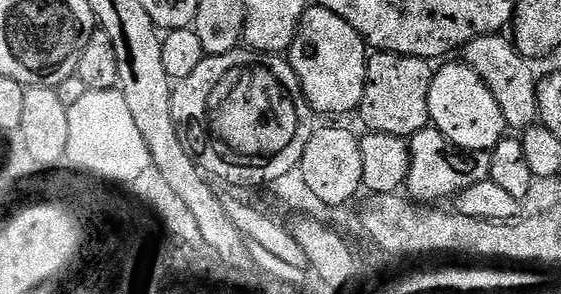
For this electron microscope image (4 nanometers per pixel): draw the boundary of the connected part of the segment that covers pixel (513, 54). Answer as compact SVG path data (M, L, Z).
M484 34L473 38L461 50L462 63L469 65L474 72L489 86L493 98L501 106L501 114L505 118L508 129L516 133L523 133L526 128L531 128L539 119L539 107L537 106L537 90L539 80L535 76L536 65L526 60L515 49L510 39L506 40L503 34Z

